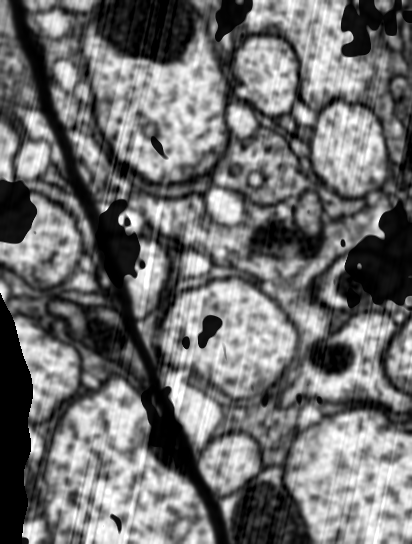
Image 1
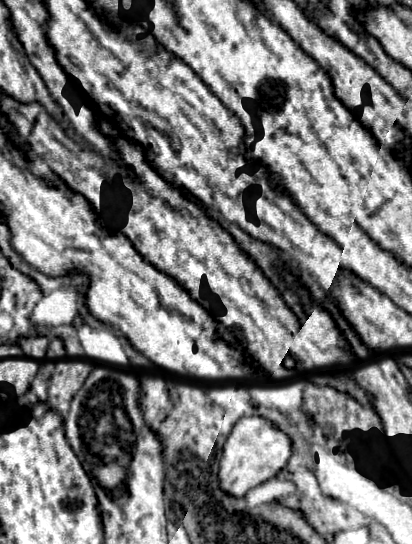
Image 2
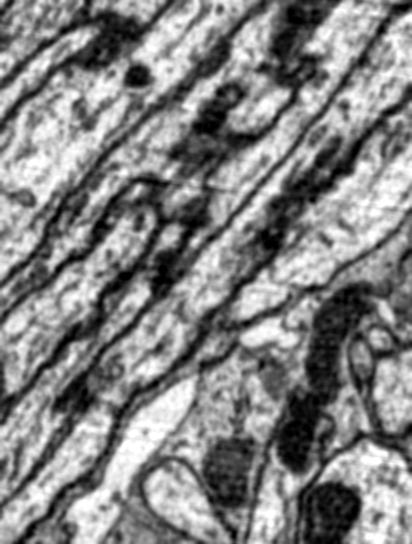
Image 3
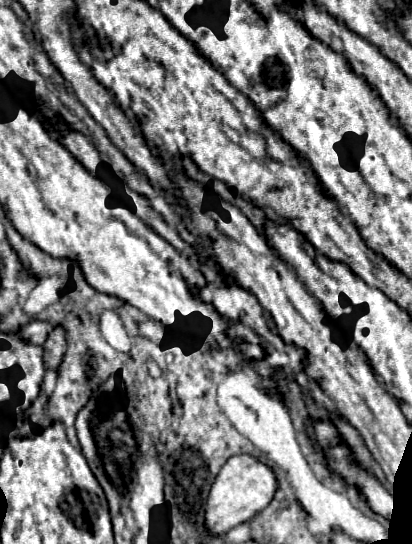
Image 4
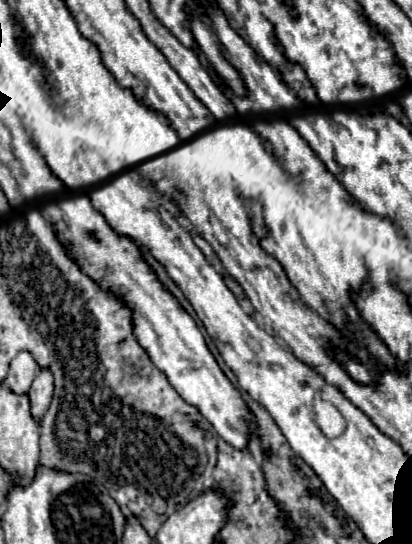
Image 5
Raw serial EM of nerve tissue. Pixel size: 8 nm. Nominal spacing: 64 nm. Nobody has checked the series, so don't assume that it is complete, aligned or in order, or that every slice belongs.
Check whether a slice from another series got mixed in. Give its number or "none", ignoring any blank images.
1

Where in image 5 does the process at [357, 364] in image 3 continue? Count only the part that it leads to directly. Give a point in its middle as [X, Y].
[41, 394]

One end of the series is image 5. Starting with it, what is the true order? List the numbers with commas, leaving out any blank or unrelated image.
5, 3, 4, 2

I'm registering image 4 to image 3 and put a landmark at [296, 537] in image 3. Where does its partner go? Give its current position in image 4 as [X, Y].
[115, 537]

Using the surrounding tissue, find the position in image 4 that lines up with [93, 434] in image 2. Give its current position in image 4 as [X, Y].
[101, 435]

